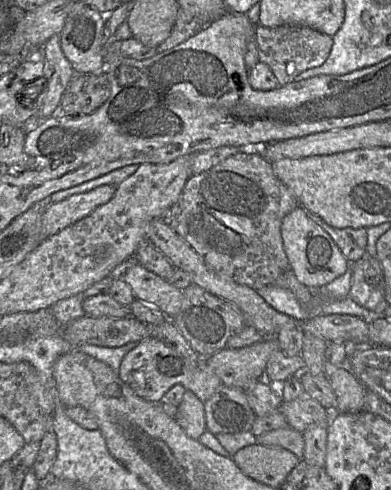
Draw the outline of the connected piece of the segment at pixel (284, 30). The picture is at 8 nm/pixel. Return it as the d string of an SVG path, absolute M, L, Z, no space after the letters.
M283 25L278 27L256 26L255 40L259 61L267 64L280 85L293 82L301 72L321 66L328 58L333 38L305 26Z

